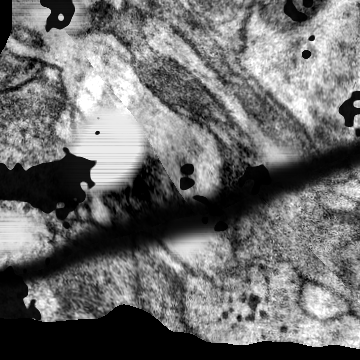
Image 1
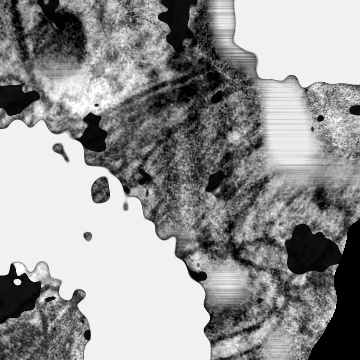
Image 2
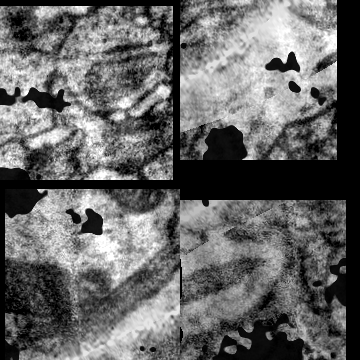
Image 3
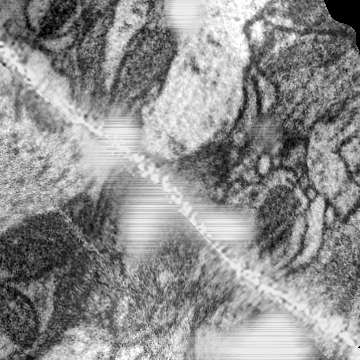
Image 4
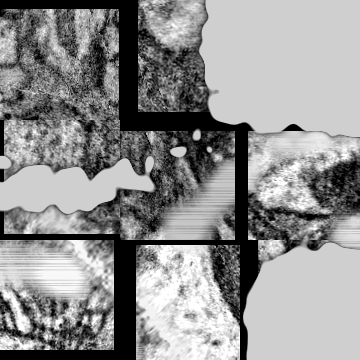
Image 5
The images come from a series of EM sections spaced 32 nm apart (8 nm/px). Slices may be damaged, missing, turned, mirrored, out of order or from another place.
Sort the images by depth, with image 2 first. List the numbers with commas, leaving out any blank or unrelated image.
2, 4, 1, 5, 3

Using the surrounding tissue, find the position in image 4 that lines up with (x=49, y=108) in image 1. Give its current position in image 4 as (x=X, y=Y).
(x=273, y=67)

